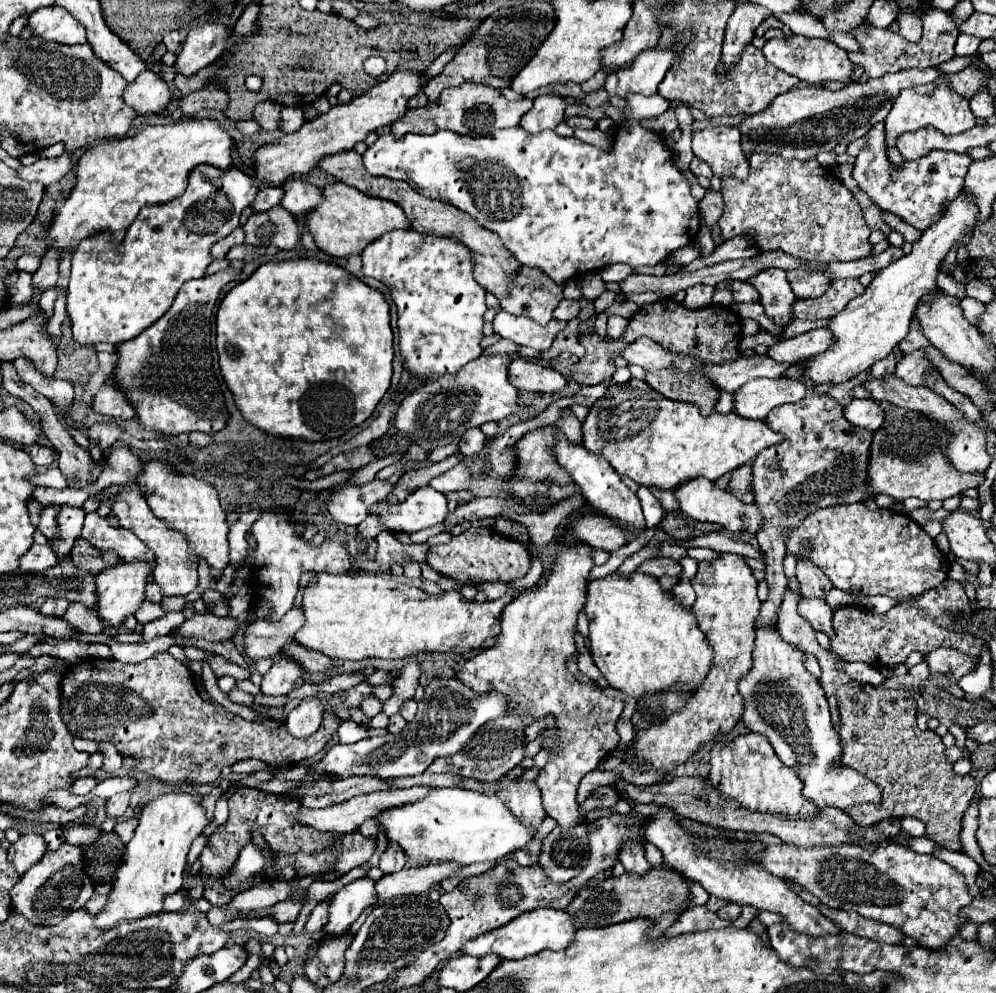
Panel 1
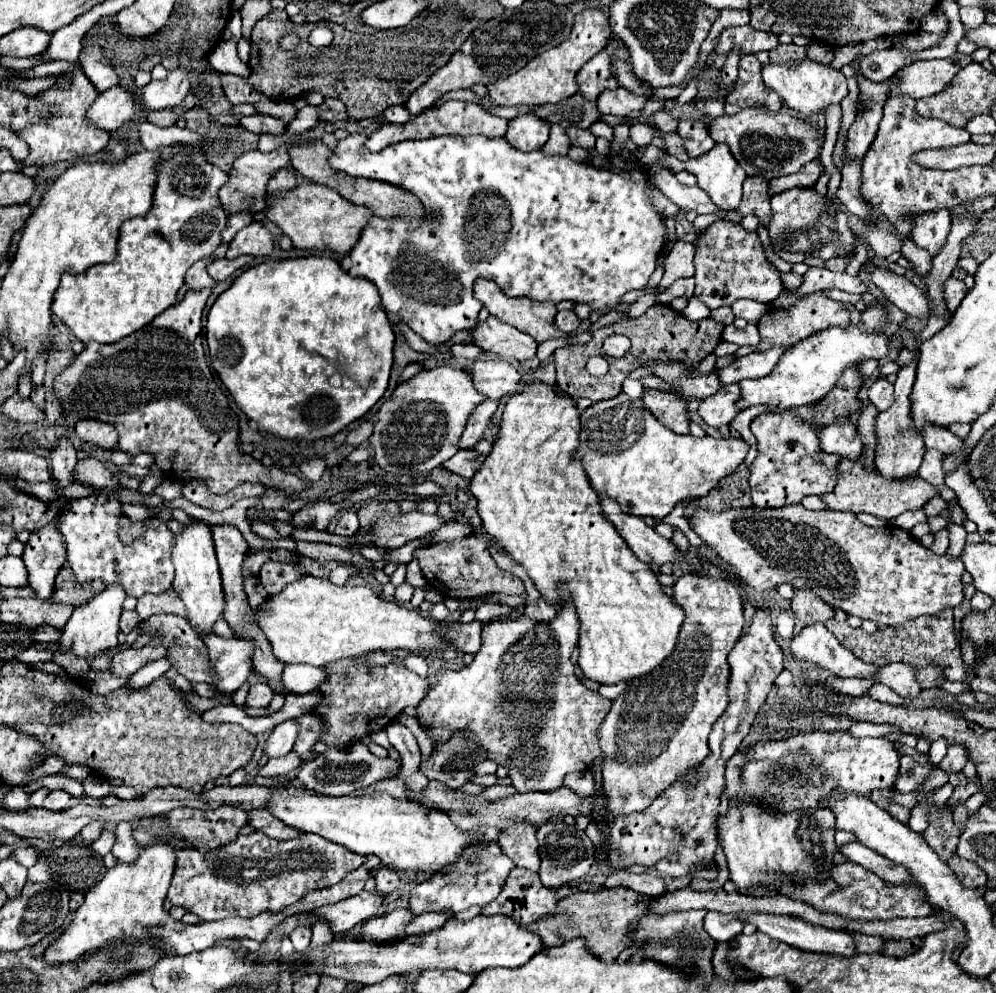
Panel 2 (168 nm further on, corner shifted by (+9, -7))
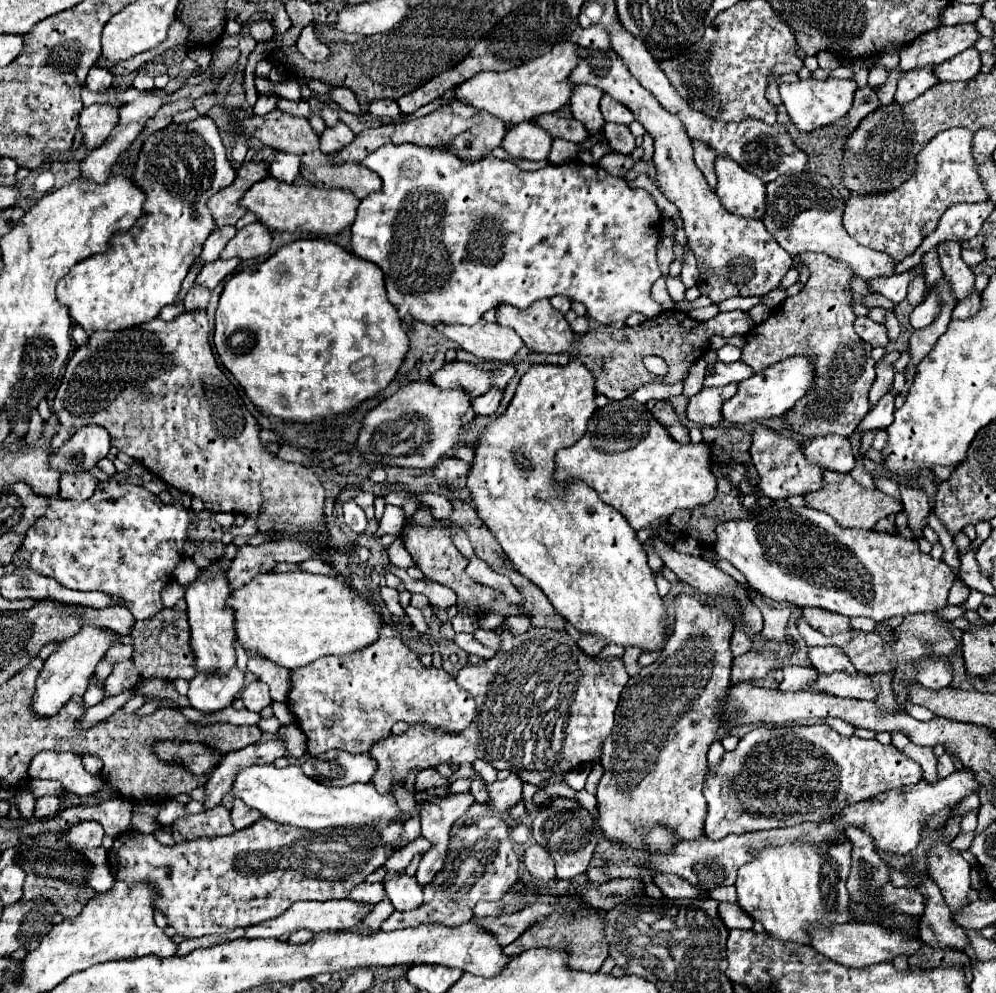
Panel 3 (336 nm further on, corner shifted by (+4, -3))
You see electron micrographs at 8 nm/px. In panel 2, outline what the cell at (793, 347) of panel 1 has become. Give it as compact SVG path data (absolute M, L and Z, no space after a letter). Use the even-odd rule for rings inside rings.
M771 348L769 352L761 352L761 354L753 352L743 358L737 358L729 366L717 370L719 382L723 386L727 386L727 384L739 384L745 378L761 378L773 370L773 366L783 356L783 352L787 352L787 350L785 348Z

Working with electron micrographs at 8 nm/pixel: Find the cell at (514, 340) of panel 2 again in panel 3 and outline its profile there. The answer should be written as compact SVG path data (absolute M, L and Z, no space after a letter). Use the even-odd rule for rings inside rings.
M480 320L478 324L472 326L440 324L436 330L442 332L446 338L458 342L460 348L464 348L466 352L490 362L508 362L524 346L522 338L512 328L500 326L496 322L492 324Z

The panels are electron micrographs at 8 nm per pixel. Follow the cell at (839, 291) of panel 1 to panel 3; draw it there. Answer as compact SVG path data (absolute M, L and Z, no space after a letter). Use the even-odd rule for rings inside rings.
M806 252L806 256L800 254L798 260L806 262L810 270L804 290L790 296L768 316L768 320L756 324L746 334L742 360L752 366L754 372L762 372L764 366L776 364L794 354L812 358L816 364L814 386L786 412L786 424L790 430L806 438L826 436L830 432L850 436L870 410L868 392L876 380L874 360L870 356L872 346L852 330L856 314L852 312L850 278L854 272L844 262L822 253Z

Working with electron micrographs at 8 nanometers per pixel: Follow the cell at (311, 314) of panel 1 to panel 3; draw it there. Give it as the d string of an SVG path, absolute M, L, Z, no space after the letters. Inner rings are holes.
M314 238L314 240L298 240L292 244L286 244L268 260L234 274L226 282L226 286L220 294L218 308L216 308L214 346L216 346L216 352L222 360L222 364L226 366L226 370L240 382L246 396L252 400L252 404L260 412L266 412L274 418L284 420L284 422L316 422L316 420L346 414L352 408L356 408L358 404L362 404L364 400L382 392L394 380L394 376L396 376L396 372L398 372L398 368L400 368L400 364L408 352L408 336L402 330L402 322L400 322L396 308L390 304L390 300L386 296L382 270L368 260L354 258L348 250L344 250L332 242Z

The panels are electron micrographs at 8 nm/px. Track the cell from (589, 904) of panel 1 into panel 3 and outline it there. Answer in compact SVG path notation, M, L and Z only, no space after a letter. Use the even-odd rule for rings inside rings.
M574 898L570 902L570 908L566 908L566 914L570 916L570 920L566 922L564 914L560 912L554 912L554 914L548 914L544 918L540 918L538 922L534 922L526 932L522 932L522 936L518 936L518 940L514 940L514 944L506 946L506 954L510 956L518 956L522 954L524 950L530 950L530 948L540 948L540 946L546 946L546 948L562 948L570 954L570 960L568 960L568 966L574 968L574 970L584 970L584 972L598 972L602 962L606 960L608 956L608 942L604 938L604 924L606 924L606 916L604 912L592 908L584 898Z

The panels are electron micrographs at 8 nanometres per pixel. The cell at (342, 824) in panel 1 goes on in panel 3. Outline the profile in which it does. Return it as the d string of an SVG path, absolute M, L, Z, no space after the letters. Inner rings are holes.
M234 800L234 806L232 806L232 824L242 830L254 822L262 820L262 812L254 812L254 808L246 808L246 804L242 804L242 800Z

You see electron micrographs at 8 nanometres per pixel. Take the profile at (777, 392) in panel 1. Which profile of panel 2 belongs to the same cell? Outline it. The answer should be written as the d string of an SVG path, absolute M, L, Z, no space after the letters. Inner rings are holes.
M739 384L719 388L713 396L701 400L701 404L697 408L697 414L703 418L703 422L707 426L715 426L715 428L727 426L727 424L731 424L731 420L739 412L737 410L739 394L741 394Z

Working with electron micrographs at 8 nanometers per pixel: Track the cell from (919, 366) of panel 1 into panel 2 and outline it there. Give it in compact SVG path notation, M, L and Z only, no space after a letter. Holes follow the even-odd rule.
M879 378L869 386L869 400L875 404L879 412L889 408L889 404L893 402L893 384L887 382L885 378Z

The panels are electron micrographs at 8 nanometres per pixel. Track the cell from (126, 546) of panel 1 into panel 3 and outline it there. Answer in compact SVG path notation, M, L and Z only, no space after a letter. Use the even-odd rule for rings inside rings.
M116 476L100 482L90 500L74 504L74 500L60 500L52 496L46 514L42 514L36 524L28 530L20 556L14 556L16 566L30 566L32 570L58 580L62 586L72 590L100 590L124 598L126 608L132 610L136 620L146 620L160 612L162 600L160 590L172 580L172 570L184 558L186 530L190 522L190 512L182 506L180 492L172 490L172 502L164 504L152 492L142 486L120 482Z

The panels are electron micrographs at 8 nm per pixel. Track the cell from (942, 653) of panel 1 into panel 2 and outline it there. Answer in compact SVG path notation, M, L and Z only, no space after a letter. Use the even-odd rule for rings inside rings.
M885 664L873 674L873 680L877 684L889 686L901 698L915 698L921 692L921 686L915 680L915 672L907 664Z

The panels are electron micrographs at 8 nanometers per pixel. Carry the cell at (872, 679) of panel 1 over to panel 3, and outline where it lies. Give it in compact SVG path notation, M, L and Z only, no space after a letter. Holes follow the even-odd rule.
M908 700L902 704L904 706L904 710L910 714L910 716L914 716L914 718L918 718L918 720L932 720L936 714L934 712L930 712L928 708L924 708L924 706L916 706L916 704L910 704Z

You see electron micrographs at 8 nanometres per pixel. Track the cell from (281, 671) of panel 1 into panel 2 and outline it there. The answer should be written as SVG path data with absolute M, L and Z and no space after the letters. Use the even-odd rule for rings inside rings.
M255 684L249 688L249 694L247 694L247 702L245 706L251 706L251 708L267 708L269 702L271 702L271 688L267 684Z

